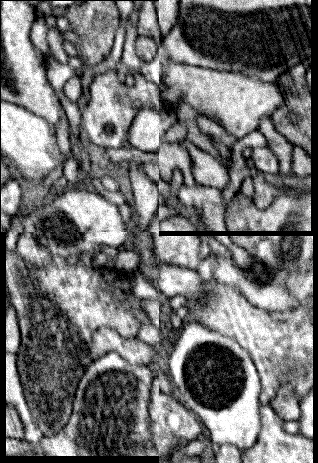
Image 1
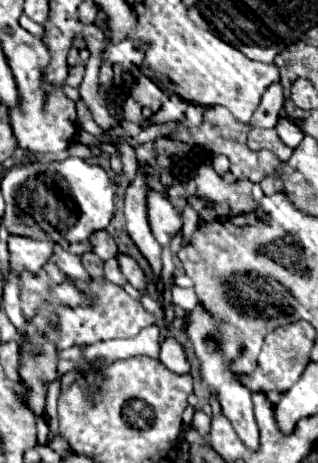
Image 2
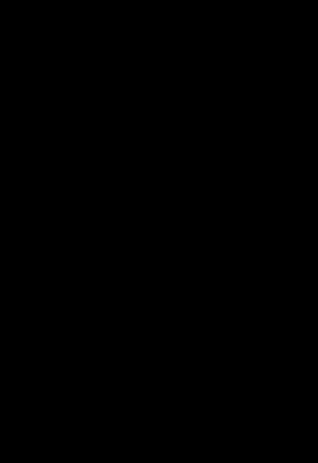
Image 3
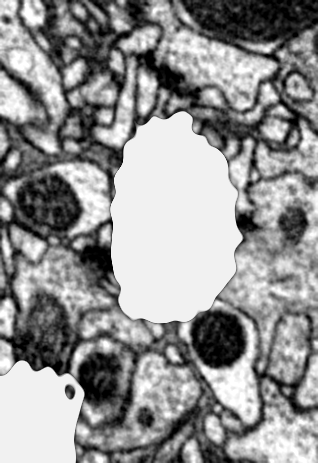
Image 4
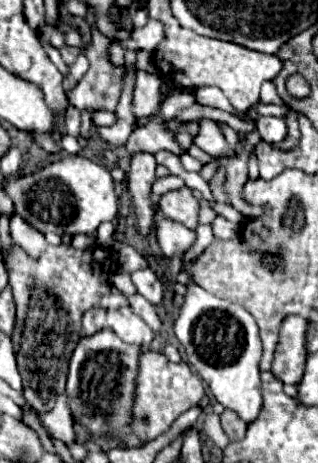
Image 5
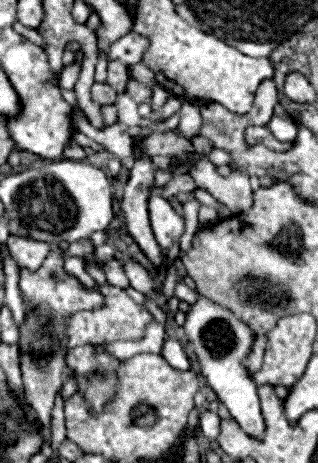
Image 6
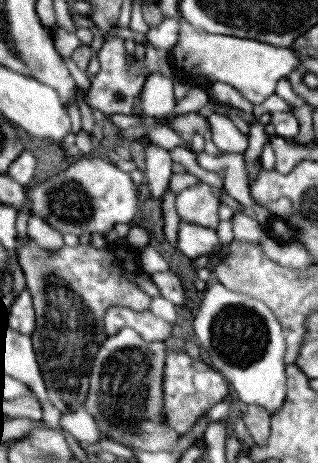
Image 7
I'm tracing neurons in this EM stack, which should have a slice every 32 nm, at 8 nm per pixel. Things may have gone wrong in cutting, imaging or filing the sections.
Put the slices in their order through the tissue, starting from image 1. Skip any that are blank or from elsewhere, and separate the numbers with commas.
1, 7, 5, 4, 6, 2

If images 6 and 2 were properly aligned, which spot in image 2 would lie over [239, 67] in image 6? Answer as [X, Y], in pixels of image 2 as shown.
[245, 70]

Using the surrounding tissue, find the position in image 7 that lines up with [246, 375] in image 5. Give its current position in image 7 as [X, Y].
[269, 371]

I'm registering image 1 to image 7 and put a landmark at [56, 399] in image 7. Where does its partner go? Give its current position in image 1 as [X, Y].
[39, 421]

